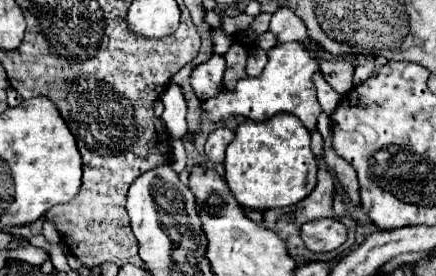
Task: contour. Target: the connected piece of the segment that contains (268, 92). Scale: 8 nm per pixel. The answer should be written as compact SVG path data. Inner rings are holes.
M297 42L279 44L279 48L269 52L269 62L261 76L243 78L237 82L233 90L221 90L217 96L205 100L201 108L205 110L211 122L221 122L229 116L243 116L249 120L267 120L279 112L295 114L309 132L317 130L317 118L321 114L321 106L317 102L317 92L311 82L311 76L319 72L317 60Z

